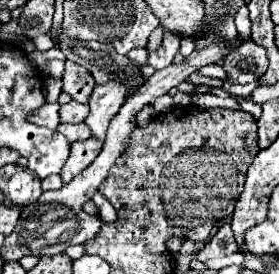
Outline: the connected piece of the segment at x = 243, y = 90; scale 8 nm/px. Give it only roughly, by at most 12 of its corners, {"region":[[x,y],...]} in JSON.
{"region":[[259,81],[244,85],[223,82],[223,90],[237,96],[249,96]]}

